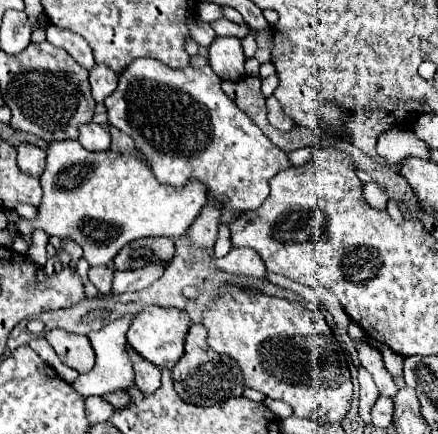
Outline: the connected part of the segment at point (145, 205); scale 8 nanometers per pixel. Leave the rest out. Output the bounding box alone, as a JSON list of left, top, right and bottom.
[16,141,206,267]

